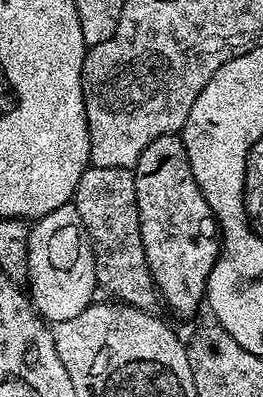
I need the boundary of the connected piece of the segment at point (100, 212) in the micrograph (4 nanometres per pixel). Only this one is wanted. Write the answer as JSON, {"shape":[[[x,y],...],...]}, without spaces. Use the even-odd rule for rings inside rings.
{"shape":[[[91,165],[77,183],[73,204],[91,241],[98,288],[112,293],[116,302],[150,310],[151,304],[157,301],[157,290],[139,234],[134,172],[121,167]]]}

